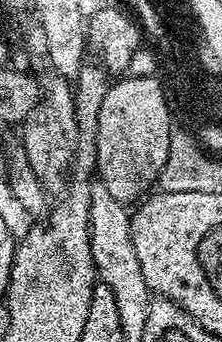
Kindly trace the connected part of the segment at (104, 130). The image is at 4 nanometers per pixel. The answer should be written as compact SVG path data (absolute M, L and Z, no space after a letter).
M123 76L116 82L119 82L116 86L115 83L108 85L107 95L101 104L99 132L95 139L99 153L97 176L115 200L124 204L135 204L158 183L161 168L165 168L165 160L169 156L169 140L173 133L173 127L171 127L173 113L158 77L133 78Z

